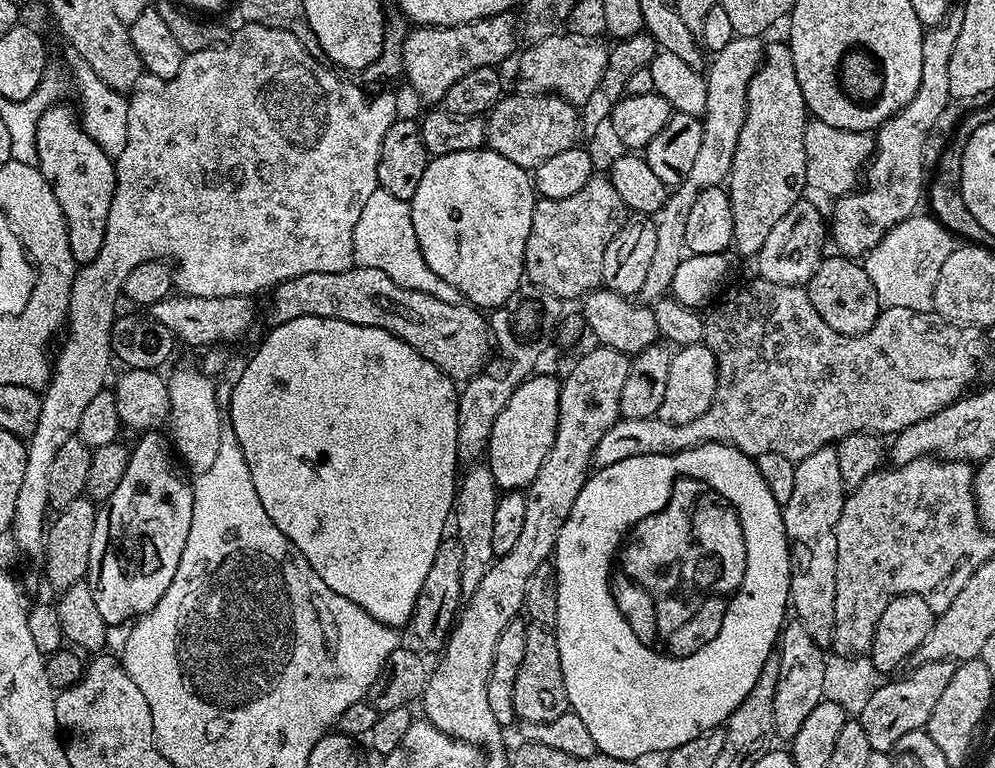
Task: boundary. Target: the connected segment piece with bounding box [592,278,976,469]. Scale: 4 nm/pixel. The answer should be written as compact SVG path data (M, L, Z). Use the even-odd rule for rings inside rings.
M753 278L745 288L737 290L733 296L728 296L712 313L704 316L704 343L714 354L718 366L718 386L714 390L714 402L706 414L694 418L694 422L685 424L671 424L660 419L659 415L650 418L619 419L606 434L602 434L602 442L592 455L592 463L597 469L606 466L614 466L614 462L622 462L626 458L645 456L646 454L678 454L687 448L697 448L700 444L729 444L739 452L747 456L758 457L762 454L782 454L792 461L806 458L819 448L827 448L835 445L843 436L849 436L855 432L874 432L877 434L895 434L906 430L906 426L914 426L914 422L922 422L922 418L930 418L938 410L950 406L955 400L961 399L966 390L976 380L976 356L968 349L968 340L964 337L965 329L959 324L941 322L926 312L906 310L902 306L885 308L881 311L874 326L866 330L866 334L847 336L838 334L838 330L830 330L826 322L822 322L822 314L814 310L814 302L810 302L807 291L803 287L794 284L779 284L769 280Z

